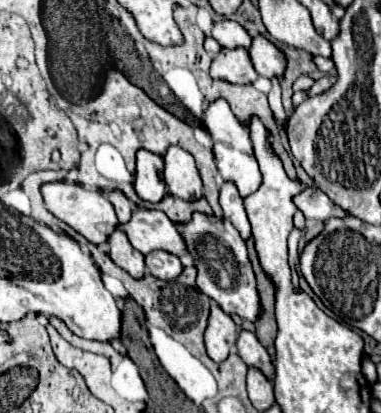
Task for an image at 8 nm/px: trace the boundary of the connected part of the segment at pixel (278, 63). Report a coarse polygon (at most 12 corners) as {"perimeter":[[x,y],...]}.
{"perimeter":[[253,35],[249,49],[255,71],[281,79],[285,55],[265,37]]}

